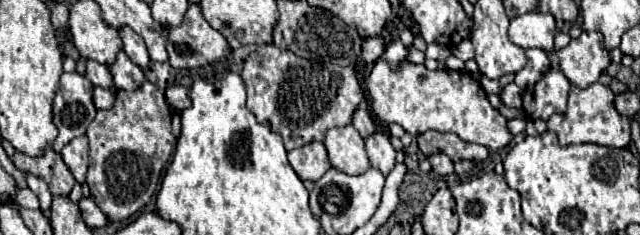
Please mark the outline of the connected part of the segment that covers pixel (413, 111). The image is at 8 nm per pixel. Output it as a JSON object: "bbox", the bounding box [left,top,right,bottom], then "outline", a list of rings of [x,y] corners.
{"bbox":[367,58,513,150],"outline":[[[379,58],[367,80],[367,90],[375,114],[383,122],[403,126],[411,136],[427,130],[453,132],[461,140],[481,144],[489,150],[501,150],[513,138],[507,128],[507,118],[489,104],[483,86],[467,70],[427,70],[425,66],[403,64],[399,72],[393,72],[389,64]]]}

